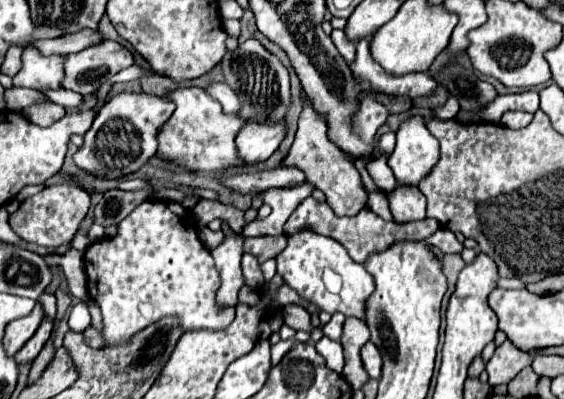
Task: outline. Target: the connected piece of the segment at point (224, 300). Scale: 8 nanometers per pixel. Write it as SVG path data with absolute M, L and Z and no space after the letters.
M226 235L224 241L212 249L212 257L216 261L216 269L220 273L222 285L218 291L220 305L236 305L238 291L244 285L244 276L241 267L244 237L242 235Z

